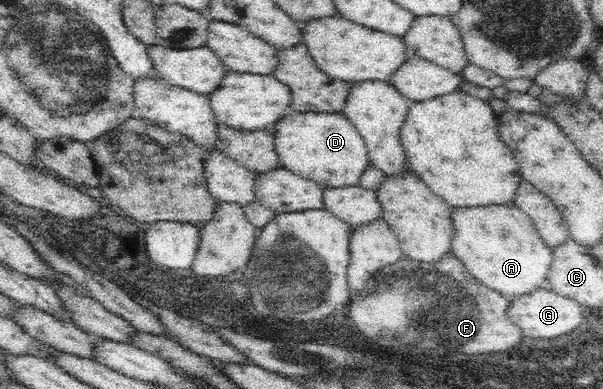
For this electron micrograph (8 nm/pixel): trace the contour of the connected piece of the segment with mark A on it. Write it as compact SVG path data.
M517 206L453 207L451 218L452 254L463 261L469 273L481 285L510 300L547 287L553 250L540 238L531 218Z

